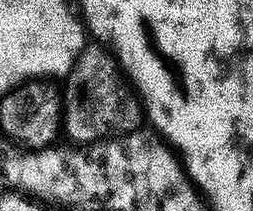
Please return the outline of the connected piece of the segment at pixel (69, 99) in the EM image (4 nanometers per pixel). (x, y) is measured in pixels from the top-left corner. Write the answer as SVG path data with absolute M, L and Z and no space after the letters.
M88 44L84 47L66 84L64 134L73 143L93 144L111 136L125 136L143 129L144 103L126 77L117 57L105 45Z

